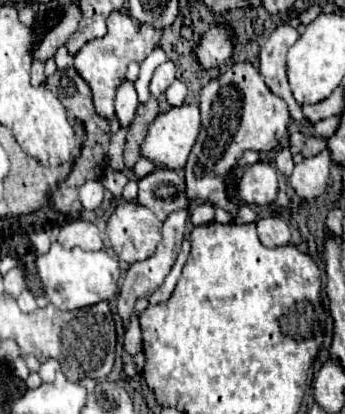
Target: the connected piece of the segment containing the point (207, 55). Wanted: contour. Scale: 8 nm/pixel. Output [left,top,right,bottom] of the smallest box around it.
[195,25,235,69]

